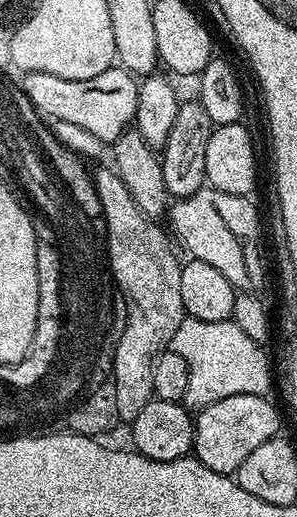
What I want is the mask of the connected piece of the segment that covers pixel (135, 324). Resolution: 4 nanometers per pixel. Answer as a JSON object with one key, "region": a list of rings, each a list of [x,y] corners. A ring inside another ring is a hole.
{"region":[[[114,168],[95,169],[93,176],[97,195],[101,199],[103,208],[103,217],[107,224],[107,239],[109,249],[109,259],[111,260],[111,275],[116,284],[119,285],[124,293],[124,299],[127,303],[127,325],[124,327],[123,337],[120,343],[123,349],[119,349],[119,397],[117,408],[123,409],[123,417],[130,421],[141,411],[141,407],[148,405],[154,398],[153,391],[153,366],[147,369],[147,357],[159,354],[168,348],[170,340],[173,339],[173,333],[177,331],[185,316],[183,304],[181,303],[181,271],[183,266],[180,258],[175,258],[175,253],[171,250],[171,245],[167,242],[168,234],[157,226],[152,218],[147,217],[133,203],[125,183],[120,179],[119,174]]]}

